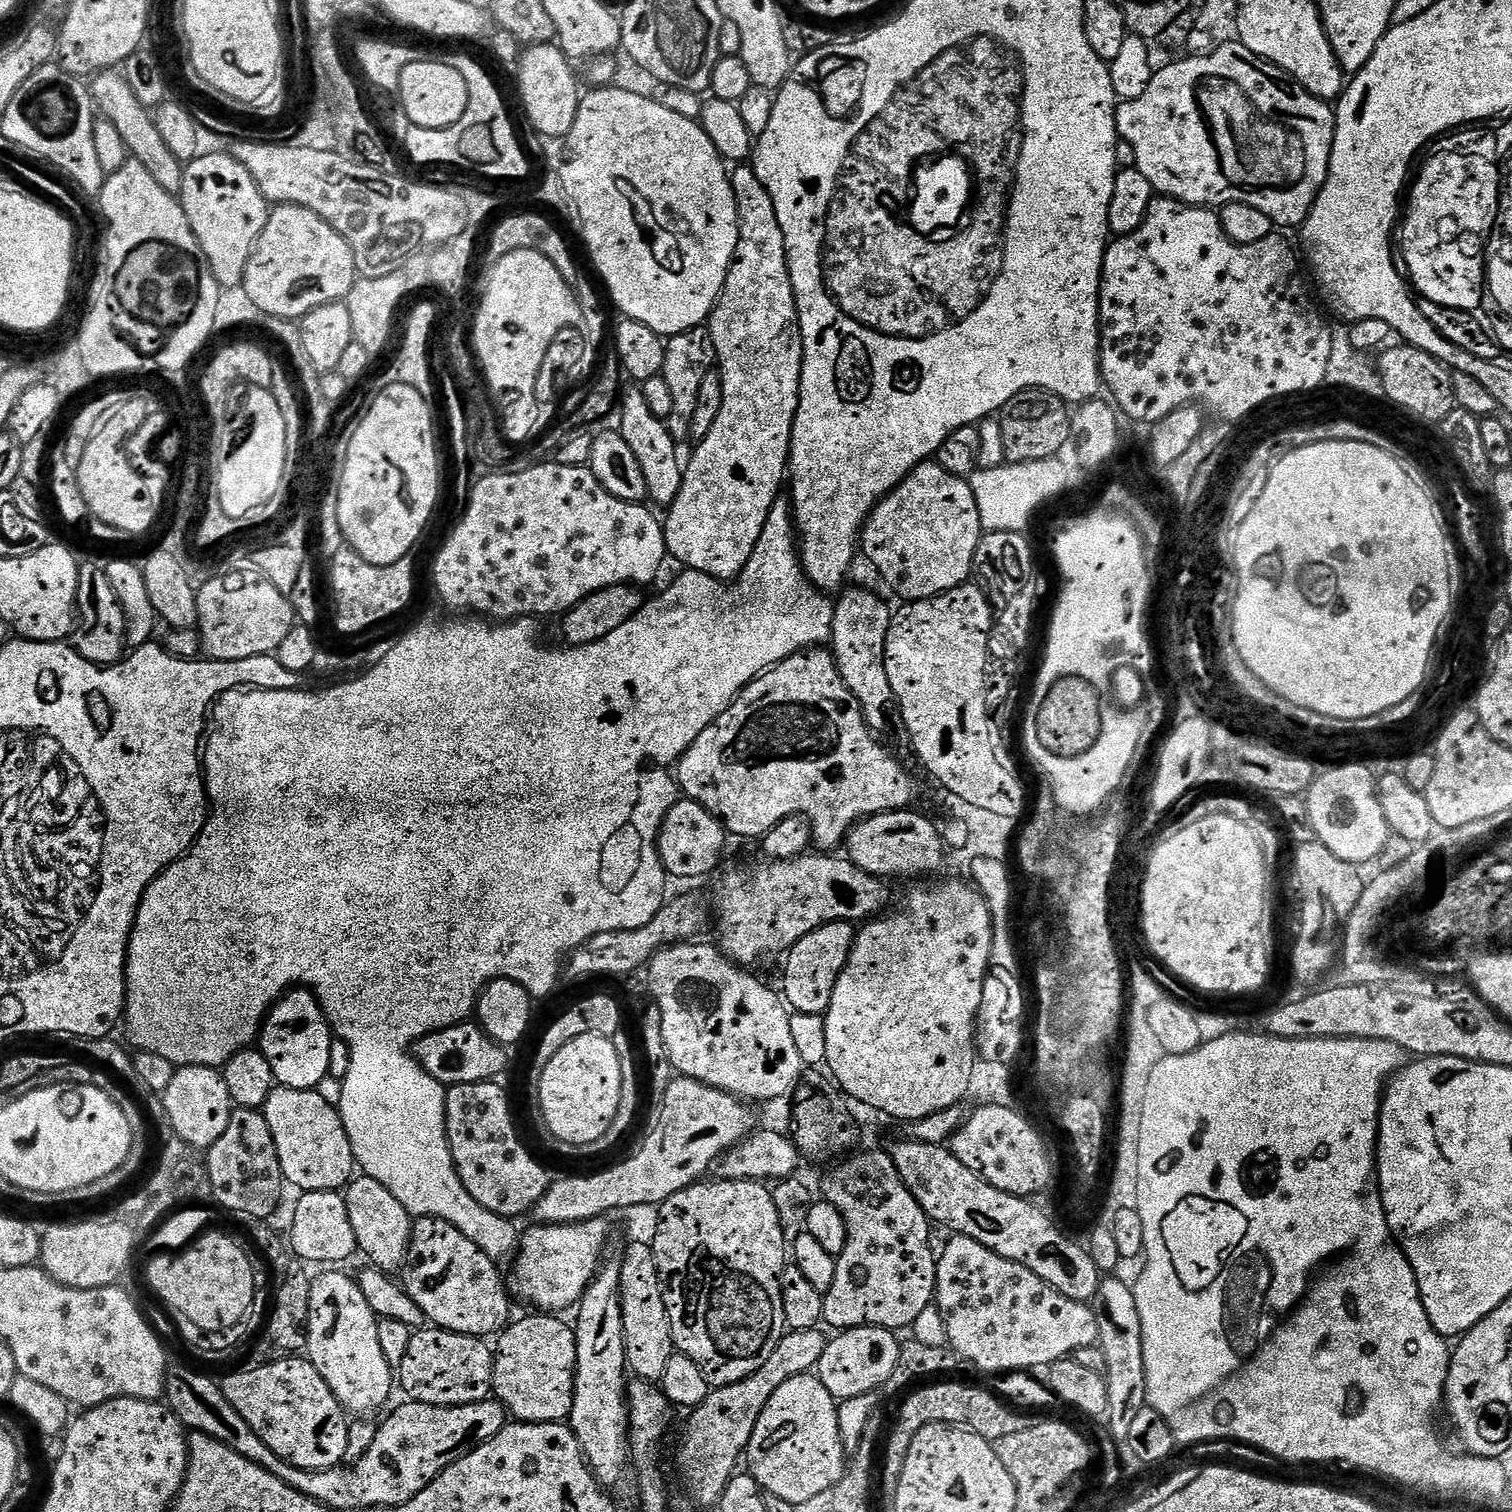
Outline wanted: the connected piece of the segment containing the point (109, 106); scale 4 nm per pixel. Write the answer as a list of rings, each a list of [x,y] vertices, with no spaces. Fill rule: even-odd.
[[[116,70],[97,72],[91,77],[90,91],[99,115],[118,126],[118,134],[122,134],[122,142],[126,142],[129,153],[146,166],[148,172],[153,175],[154,182],[158,182],[162,190],[179,193],[185,165],[178,158],[174,158],[174,154],[170,154],[166,142],[162,142],[162,134],[158,134],[153,113],[144,108],[138,98],[134,98],[134,90],[130,90],[123,75]]]

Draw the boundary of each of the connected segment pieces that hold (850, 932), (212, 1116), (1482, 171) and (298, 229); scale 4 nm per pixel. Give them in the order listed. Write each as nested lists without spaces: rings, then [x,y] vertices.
[[[835,920],[818,926],[788,949],[783,961],[785,964],[782,996],[793,1013],[823,1016],[827,1012],[834,998],[834,986],[852,953],[856,933],[857,929],[849,921]]]
[[[186,1064],[177,1067],[170,1086],[162,1094],[164,1112],[168,1115],[168,1124],[173,1128],[175,1139],[197,1150],[207,1150],[221,1138],[230,1125],[234,1105],[230,1090],[226,1090],[223,1075],[217,1069],[206,1066]]]
[[[1444,132],[1434,138],[1434,146],[1429,154],[1416,160],[1416,165],[1412,168],[1416,171],[1416,192],[1410,193],[1416,196],[1416,200],[1410,202],[1406,226],[1402,229],[1402,254],[1410,258],[1413,275],[1418,278],[1428,297],[1433,298],[1434,302],[1447,302],[1449,306],[1450,264],[1454,266],[1460,254],[1474,256],[1478,244],[1488,244],[1492,228],[1498,224],[1496,215],[1500,212],[1500,168],[1495,164],[1497,161],[1480,150],[1463,152],[1462,149],[1456,148],[1456,143],[1458,137],[1455,132]]]
[[[281,204],[268,213],[264,237],[264,304],[258,308],[264,315],[299,321],[315,308],[326,307],[336,301],[343,301],[352,292],[358,279],[356,255],[346,238],[322,219],[317,212],[298,204]]]

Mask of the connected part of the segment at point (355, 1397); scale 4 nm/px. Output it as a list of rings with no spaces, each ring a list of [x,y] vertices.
[[[324,1270],[312,1283],[310,1290],[310,1314],[308,1315],[308,1347],[306,1359],[312,1363],[314,1370],[322,1374],[330,1390],[338,1398],[345,1410],[352,1414],[372,1414],[388,1400],[394,1388],[394,1370],[382,1354],[378,1343],[378,1317],[370,1310],[370,1302],[362,1298],[362,1290],[355,1279],[352,1280],[344,1270]]]

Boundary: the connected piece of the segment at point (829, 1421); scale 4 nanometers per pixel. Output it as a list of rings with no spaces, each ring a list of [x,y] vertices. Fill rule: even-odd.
[[[795,1376],[790,1378],[790,1382],[782,1382],[782,1386],[770,1394],[770,1402],[766,1402],[758,1418],[758,1426],[754,1426],[754,1434],[748,1443],[746,1464],[747,1460],[747,1471],[759,1482],[765,1493],[782,1498],[792,1505],[809,1502],[810,1498],[818,1494],[832,1491],[833,1486],[844,1476],[846,1453],[842,1446],[842,1434],[838,1430],[838,1402],[830,1390],[822,1386],[819,1376]]]

